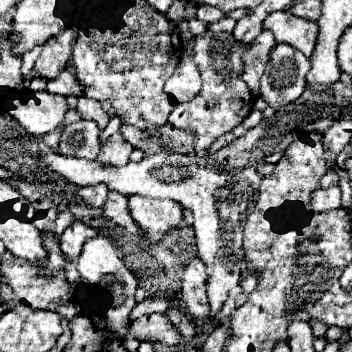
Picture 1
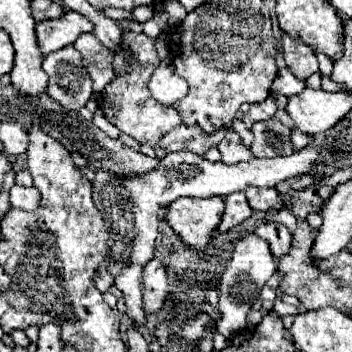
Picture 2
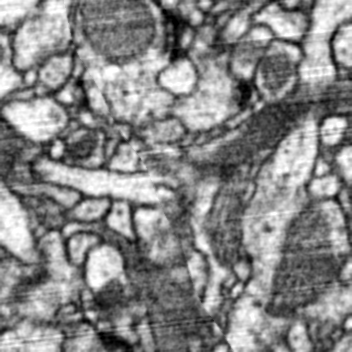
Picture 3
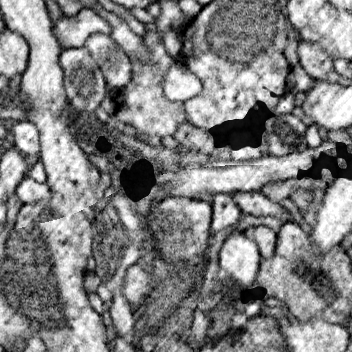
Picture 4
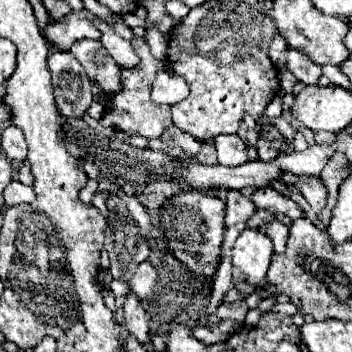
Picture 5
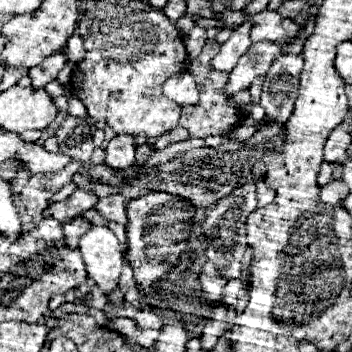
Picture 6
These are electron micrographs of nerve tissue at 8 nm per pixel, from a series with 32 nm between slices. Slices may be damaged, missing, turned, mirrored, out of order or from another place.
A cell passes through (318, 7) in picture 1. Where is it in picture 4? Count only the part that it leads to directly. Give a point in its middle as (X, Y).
(66, 5)

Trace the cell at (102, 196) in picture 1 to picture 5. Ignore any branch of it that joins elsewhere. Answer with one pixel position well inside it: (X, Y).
(269, 199)

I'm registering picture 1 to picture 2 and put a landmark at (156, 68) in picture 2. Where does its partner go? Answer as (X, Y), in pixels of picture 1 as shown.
(195, 68)

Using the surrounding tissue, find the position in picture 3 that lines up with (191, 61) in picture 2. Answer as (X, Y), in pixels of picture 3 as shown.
(155, 51)

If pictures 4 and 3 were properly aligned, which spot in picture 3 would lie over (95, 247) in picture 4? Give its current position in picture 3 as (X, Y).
(238, 234)

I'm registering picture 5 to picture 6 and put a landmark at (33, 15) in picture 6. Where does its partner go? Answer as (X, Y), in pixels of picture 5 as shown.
(318, 15)

